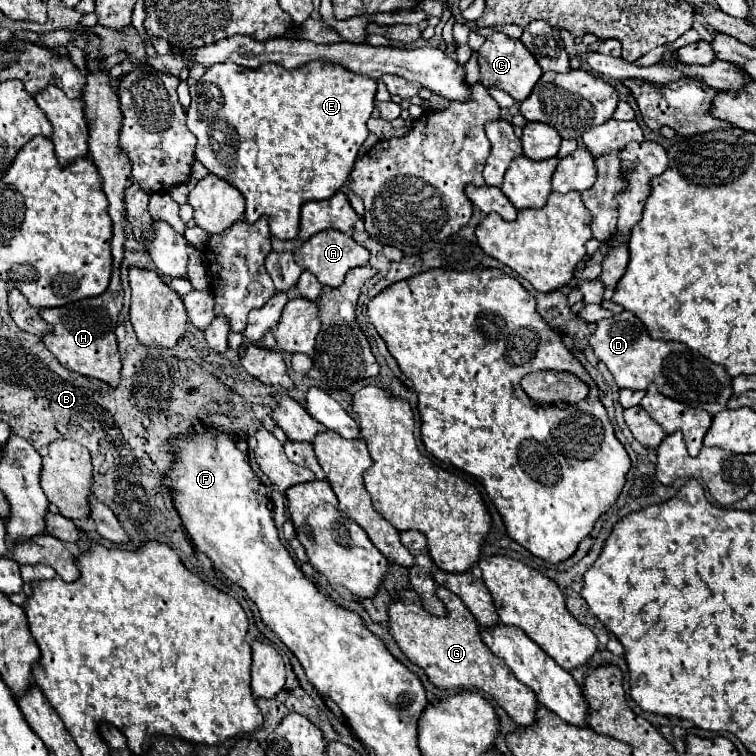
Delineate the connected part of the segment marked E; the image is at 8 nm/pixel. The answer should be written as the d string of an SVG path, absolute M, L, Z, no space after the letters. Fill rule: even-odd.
M311 61L309 65L297 67L297 69L285 69L277 63L263 63L259 69L239 69L235 63L219 63L207 69L207 73L195 83L191 85L191 105L187 109L187 127L189 131L197 137L197 159L209 169L209 173L227 179L231 185L235 185L245 201L247 201L247 209L245 209L245 221L247 223L255 223L259 217L267 217L269 219L269 227L271 233L279 239L295 239L299 235L299 213L301 213L301 205L305 201L311 199L327 199L333 193L337 193L345 181L349 179L351 171L353 171L353 163L357 159L357 153L363 145L363 141L367 139L367 121L373 113L373 101L375 101L375 89L377 83L369 77L351 73L347 69L343 69L341 65L333 65L333 63L325 63L325 61ZM217 87L221 89L221 101L217 107Z

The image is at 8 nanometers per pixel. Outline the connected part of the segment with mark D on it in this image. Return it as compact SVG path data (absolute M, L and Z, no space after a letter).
M621 311L611 319L597 323L597 331L589 337L589 343L621 389L627 387L633 391L647 391L649 383L655 383L665 397L681 401L693 409L705 409L711 415L727 409L727 401L733 395L731 377L721 365L711 363L685 343L651 339L645 325L629 311Z

